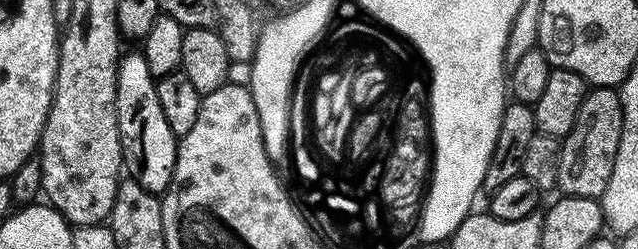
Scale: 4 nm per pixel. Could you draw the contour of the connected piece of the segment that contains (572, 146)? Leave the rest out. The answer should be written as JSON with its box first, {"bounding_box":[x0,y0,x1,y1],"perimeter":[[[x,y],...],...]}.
{"bounding_box":[557,87,622,199],"perimeter":[[[594,87],[587,92],[572,131],[561,138],[562,150],[558,156],[557,188],[567,197],[593,197],[600,199],[612,179],[612,167],[622,138],[622,98],[614,87]]]}

